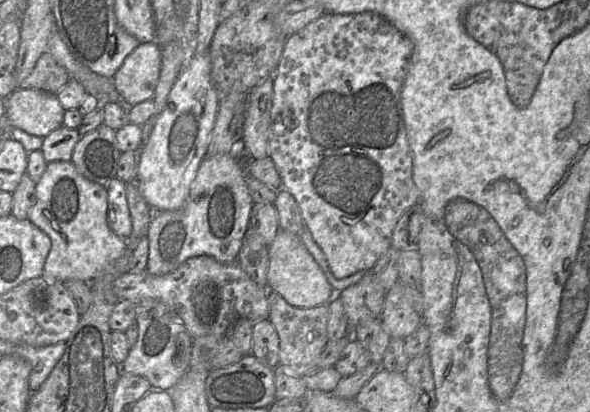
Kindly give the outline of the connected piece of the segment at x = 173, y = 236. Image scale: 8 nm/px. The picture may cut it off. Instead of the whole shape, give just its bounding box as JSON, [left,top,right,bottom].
[146,154,254,276]

